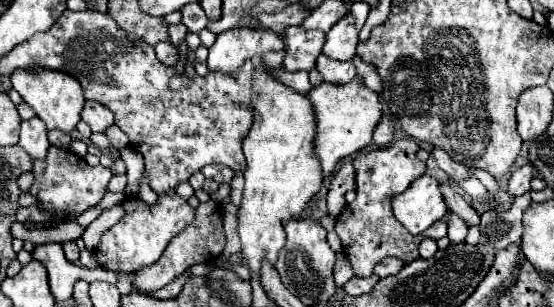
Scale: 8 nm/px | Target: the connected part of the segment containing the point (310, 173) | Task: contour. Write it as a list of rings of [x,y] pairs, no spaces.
[[[266,66],[254,70],[254,124],[244,138],[244,192],[238,208],[238,238],[240,260],[254,274],[260,274],[262,260],[276,264],[280,250],[286,244],[284,218],[298,218],[307,203],[322,185],[322,169],[314,156],[314,114],[312,104],[304,94],[280,84],[272,78]]]

